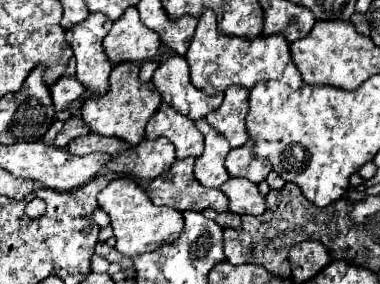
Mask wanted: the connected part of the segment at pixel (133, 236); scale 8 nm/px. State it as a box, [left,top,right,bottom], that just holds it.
[98,177,184,257]

